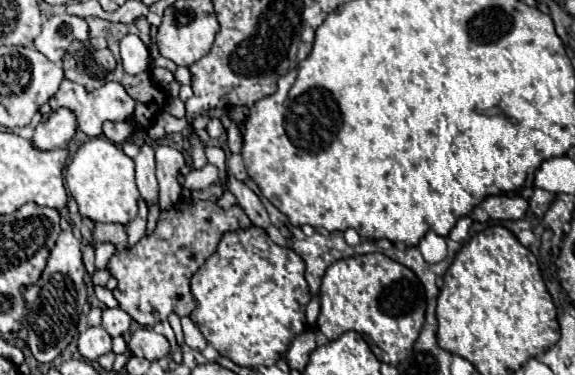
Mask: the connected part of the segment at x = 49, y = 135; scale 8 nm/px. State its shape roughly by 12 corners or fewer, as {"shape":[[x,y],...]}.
{"shape":[[53,110],[33,132],[37,150],[65,148],[77,130],[71,110]]}

